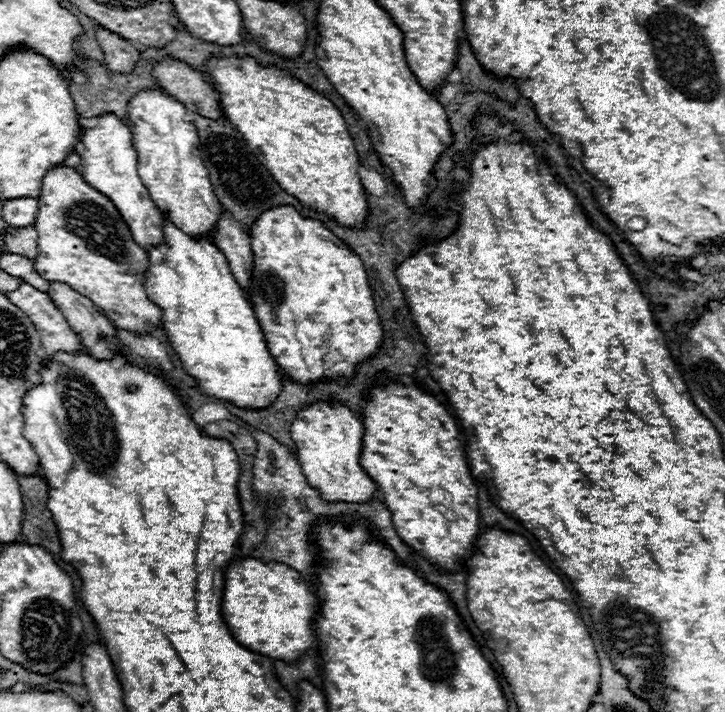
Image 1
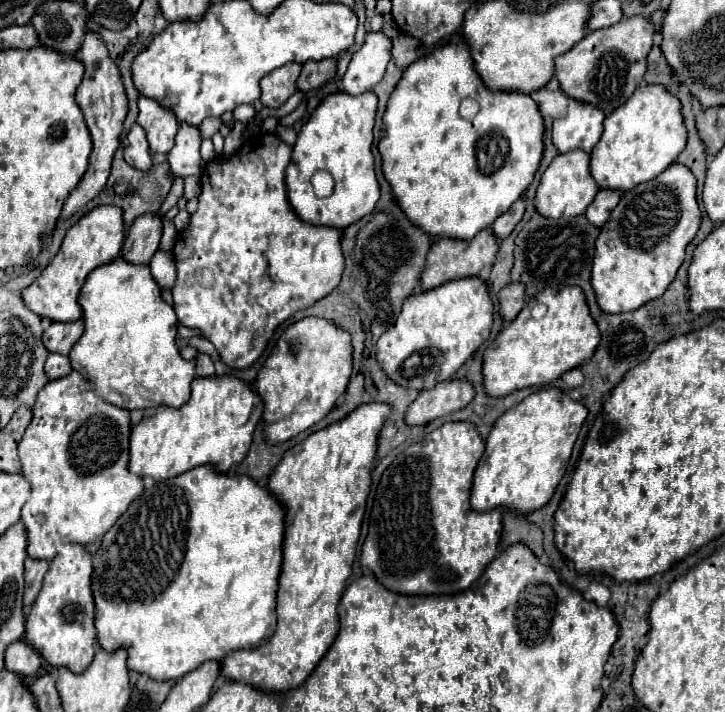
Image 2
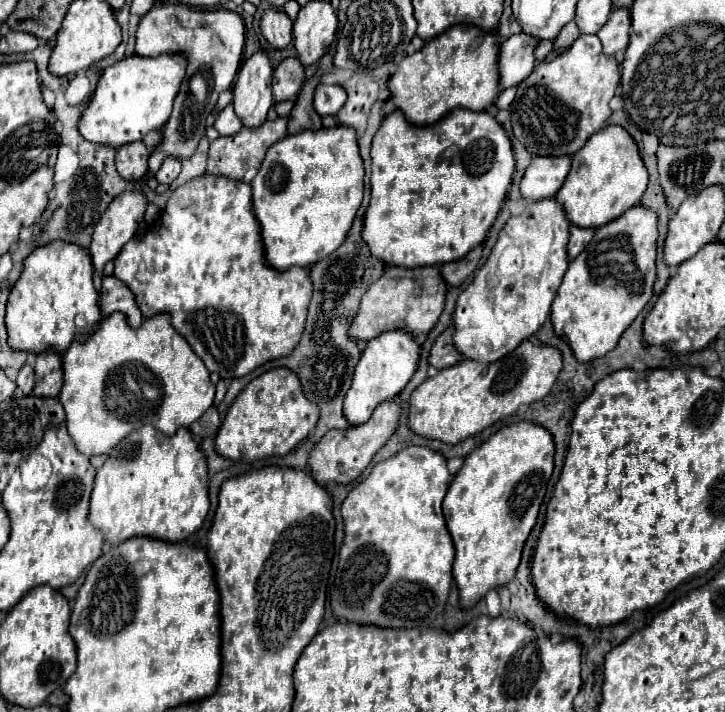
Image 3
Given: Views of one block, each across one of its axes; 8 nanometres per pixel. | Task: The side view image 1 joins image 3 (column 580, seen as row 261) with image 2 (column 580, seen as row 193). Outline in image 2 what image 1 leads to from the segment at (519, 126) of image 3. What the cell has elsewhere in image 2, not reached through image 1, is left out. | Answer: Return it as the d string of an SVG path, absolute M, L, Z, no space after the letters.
M624 18L612 28L588 32L572 50L556 58L556 78L560 80L562 92L576 100L596 104L604 114L614 112L642 84L654 32L650 18Z

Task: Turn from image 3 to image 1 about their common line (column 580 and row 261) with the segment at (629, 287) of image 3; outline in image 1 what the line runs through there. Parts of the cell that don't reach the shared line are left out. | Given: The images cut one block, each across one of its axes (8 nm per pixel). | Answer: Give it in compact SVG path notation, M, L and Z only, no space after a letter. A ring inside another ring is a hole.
M276 206L264 210L248 230L250 246L254 254L254 270L250 274L248 300L262 324L266 346L274 356L276 364L294 380L316 382L320 378L336 378L346 374L354 376L354 364L372 356L382 342L382 326L374 308L372 290L362 266L362 260L346 248L346 244L334 236L320 220L302 216L294 206ZM322 336L330 336L330 346L322 346ZM332 354L340 358L328 360ZM332 362L330 366L326 366Z

